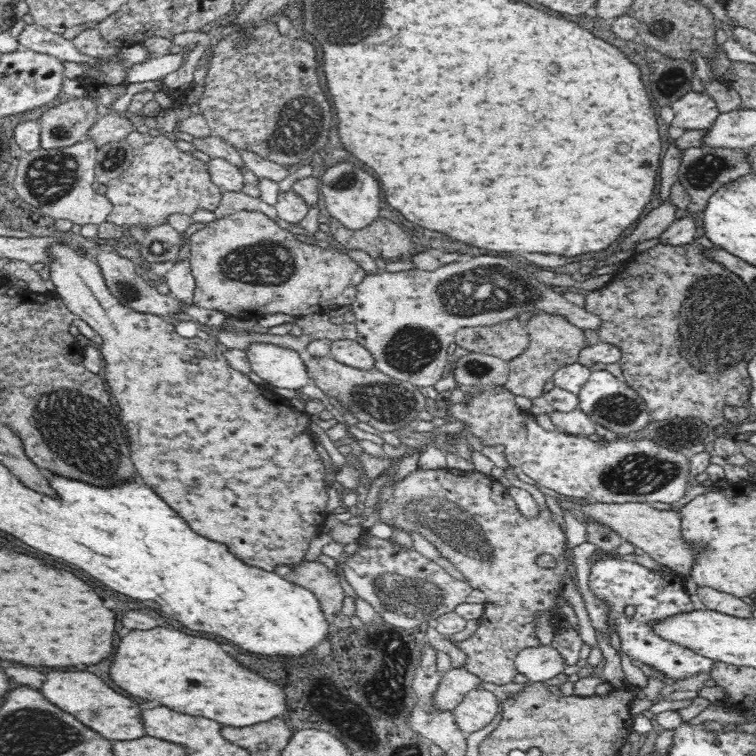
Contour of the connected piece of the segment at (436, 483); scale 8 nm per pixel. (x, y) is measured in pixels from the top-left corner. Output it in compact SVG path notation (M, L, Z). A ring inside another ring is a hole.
M362 451L358 453L358 455L353 456L354 462L360 462L362 467L362 477L365 478L369 483L369 488L372 485L373 481L379 479L381 476L386 475L388 480L381 486L380 492L378 494L378 500L374 505L374 512L378 512L378 522L382 522L387 524L391 528L397 528L398 530L403 530L409 536L412 534L421 534L422 538L426 539L426 542L433 543L433 545L440 552L442 558L446 558L450 562L450 566L456 568L456 571L462 574L466 579L466 582L471 586L471 589L480 590L487 597L485 614L480 622L480 628L471 638L468 640L464 640L464 642L460 642L456 644L456 646L462 650L462 652L466 652L467 659L465 661L465 668L468 672L479 676L482 680L492 683L492 684L508 684L508 682L512 682L514 680L514 676L516 676L516 667L514 664L514 658L520 650L534 647L540 645L540 640L536 638L536 632L534 630L535 624L532 620L533 613L548 610L551 611L551 608L554 606L555 601L560 597L559 593L561 592L561 581L563 580L563 575L567 572L567 562L563 559L563 550L564 544L566 542L566 535L564 535L565 530L561 527L562 524L558 523L554 517L552 517L552 513L547 508L540 508L538 506L538 514L534 514L532 518L528 518L524 516L517 507L516 501L511 497L511 494L507 491L507 488L499 481L492 478L488 474L482 474L476 470L473 471L462 471L459 469L448 469L448 468L438 468L436 470L432 470L431 468L416 468L402 479L397 480L396 471L398 467L394 470L390 470L392 467L392 459L388 457L377 457L374 455L370 455L366 453L366 451ZM542 554L550 554L553 556L554 561L556 561L556 566L553 568L544 568L540 567L537 564L537 559L542 556Z

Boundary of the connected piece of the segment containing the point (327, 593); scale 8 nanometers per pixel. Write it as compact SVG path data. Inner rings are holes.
M318 557L314 561L302 558L296 566L285 579L303 586L316 595L324 614L335 614L340 611L345 592L335 572L322 564Z

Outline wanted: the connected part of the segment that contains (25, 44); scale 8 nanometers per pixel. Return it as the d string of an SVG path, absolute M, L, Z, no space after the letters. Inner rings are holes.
M35 21L24 26L18 39L23 50L28 49L43 55L50 55L61 61L89 62L89 64L94 62L94 59L78 52L70 39L62 38L62 35L46 30Z

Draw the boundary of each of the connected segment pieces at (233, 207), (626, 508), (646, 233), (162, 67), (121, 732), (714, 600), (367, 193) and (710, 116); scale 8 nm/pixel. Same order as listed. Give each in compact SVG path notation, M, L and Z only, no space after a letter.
M225 189L220 194L220 204L215 210L217 218L223 218L226 214L238 212L238 210L257 210L267 214L272 221L276 221L276 217L278 217L275 207L266 204L259 197L252 197L242 191L232 192Z
M558 500L564 508L573 512L574 516L580 520L591 518L617 532L624 540L632 543L636 548L644 550L644 554L653 558L660 565L670 569L670 573L680 576L690 576L692 566L694 566L697 548L693 542L688 542L681 533L682 515L679 511L658 510L647 503L596 503L588 505L572 504L572 502Z
M664 200L658 207L638 222L638 228L622 242L620 248L632 248L640 242L659 237L666 229L676 222L676 209L670 200Z
M182 54L154 56L142 64L135 64L128 71L128 83L157 84L158 78L174 72L183 65Z
M50 672L48 680L42 684L40 690L58 708L74 714L80 722L100 732L108 740L134 740L146 736L140 706L128 696L122 696L112 690L104 680L94 676L92 672Z
M699 587L697 596L704 604L705 609L716 610L729 616L752 617L752 604L743 602L742 599L732 594L720 592L712 588Z
M338 162L323 170L319 180L319 191L331 214L331 220L339 221L350 230L361 230L379 218L382 200L378 180L350 162Z
M688 92L671 105L674 120L671 126L686 130L704 130L713 126L721 114L716 102L706 92Z

